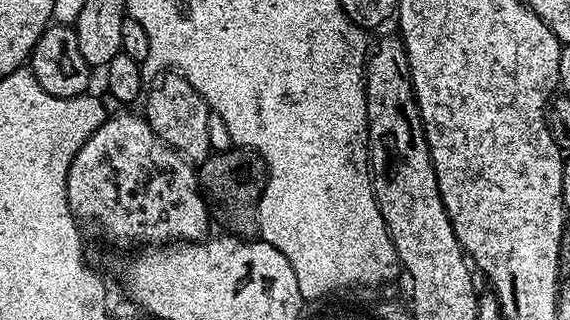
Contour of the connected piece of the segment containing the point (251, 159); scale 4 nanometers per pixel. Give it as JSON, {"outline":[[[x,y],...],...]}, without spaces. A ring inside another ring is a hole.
{"outline":[[[232,146],[224,152],[212,152],[198,165],[197,175],[210,219],[224,224],[228,233],[254,237],[259,231],[259,199],[267,185],[267,163],[262,156],[246,146]]]}

